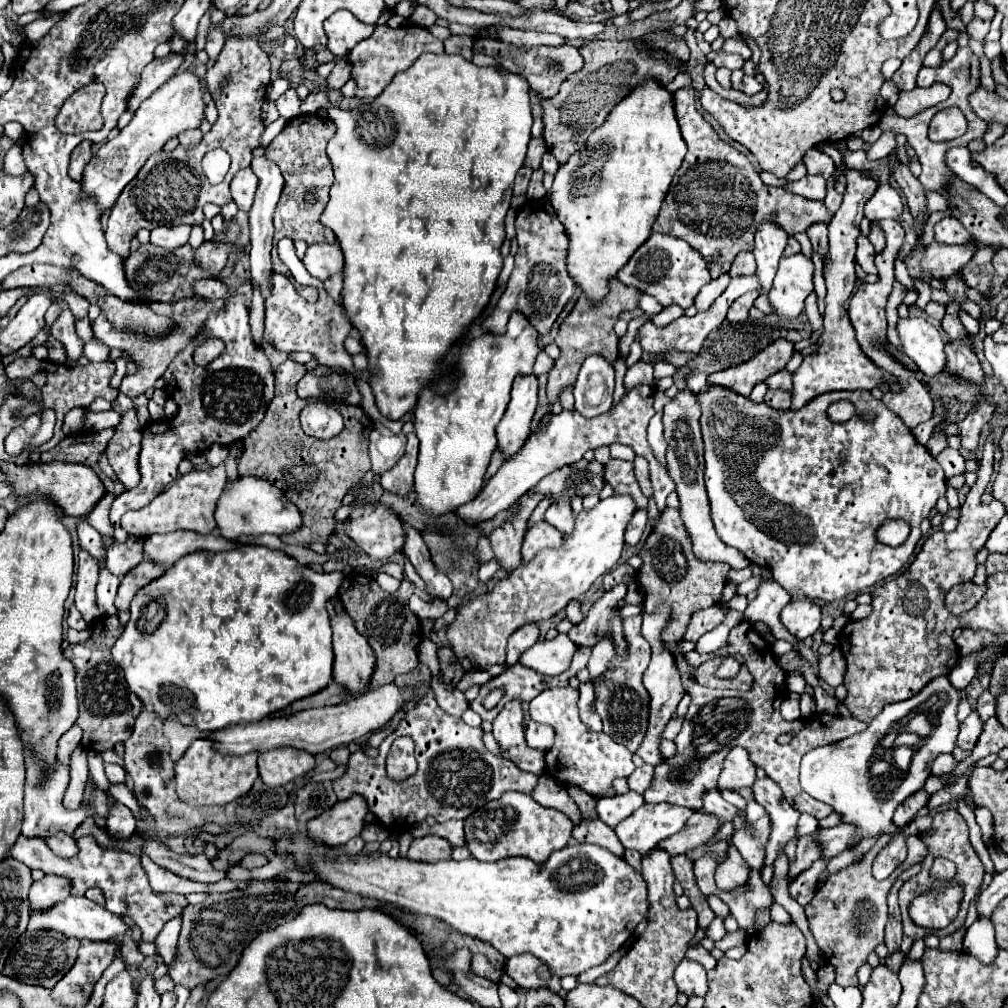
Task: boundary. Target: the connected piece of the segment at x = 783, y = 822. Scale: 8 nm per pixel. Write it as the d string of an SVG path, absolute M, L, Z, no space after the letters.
M770 778L756 780L752 790L754 790L756 802L760 806L764 806L764 810L768 812L770 822L772 822L772 832L770 832L770 840L766 846L766 860L764 860L764 868L766 868L766 866L774 866L778 852L792 838L798 836L796 828L798 828L800 812L790 806L790 802L784 798L778 784L772 782Z

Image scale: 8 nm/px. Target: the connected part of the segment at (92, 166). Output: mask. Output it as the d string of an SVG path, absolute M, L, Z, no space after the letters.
M194 72L174 74L162 88L158 88L148 100L144 100L140 104L140 108L136 110L130 124L124 126L116 138L102 144L100 150L96 152L96 156L92 156L92 160L88 162L88 166L84 170L84 178L82 178L84 192L98 198L102 212L106 208L110 208L116 202L116 198L120 196L120 192L124 190L124 186L130 180L134 180L138 170L144 166L144 162L152 154L162 150L164 144L168 140L176 138L178 134L200 128L200 124L206 118L204 110L206 110L204 80L200 80L200 76L196 76Z

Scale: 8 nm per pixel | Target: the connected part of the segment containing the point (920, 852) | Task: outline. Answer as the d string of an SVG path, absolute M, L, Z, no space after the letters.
M884 834L878 838L878 842L872 846L862 860L846 866L828 882L822 886L822 890L814 896L814 900L806 906L806 916L810 924L810 932L816 940L816 944L822 950L822 956L826 962L830 962L836 968L836 984L840 986L858 986L858 966L866 962L868 954L884 940L884 926L888 918L888 908L886 908L886 896L898 878L898 874L916 864L922 862L926 856L926 844L918 836L908 836L906 846L908 846L908 856L904 864L886 880L874 880L872 876L872 864L878 853L891 840L891 834Z

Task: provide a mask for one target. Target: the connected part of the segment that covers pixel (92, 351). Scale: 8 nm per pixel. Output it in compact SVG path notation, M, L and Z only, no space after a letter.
M88 342L82 350L82 354L90 360L90 362L102 362L102 348L98 348L98 344Z

